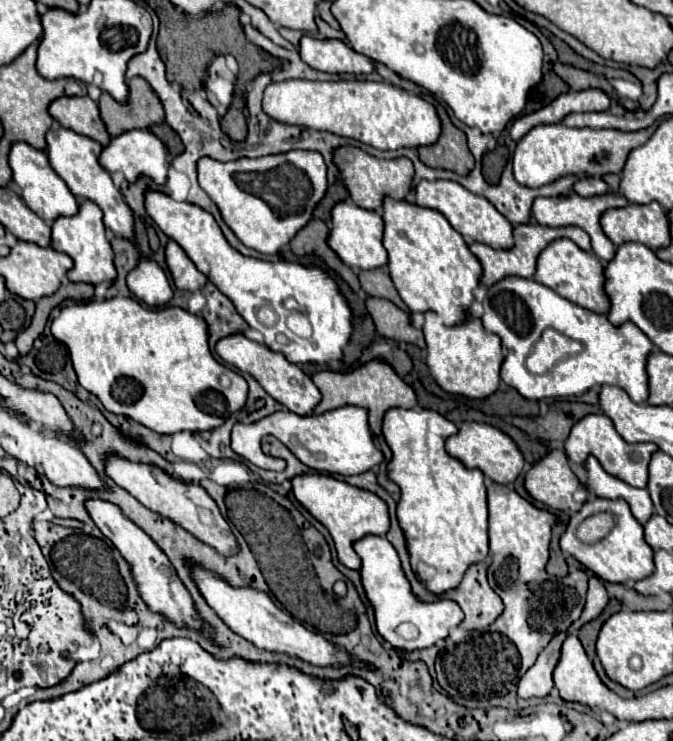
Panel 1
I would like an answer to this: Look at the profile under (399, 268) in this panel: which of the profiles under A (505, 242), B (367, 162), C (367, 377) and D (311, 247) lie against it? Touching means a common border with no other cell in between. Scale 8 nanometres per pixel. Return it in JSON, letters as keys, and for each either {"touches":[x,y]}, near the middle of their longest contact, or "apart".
{"A":{"touches":[446,218]},"B":{"touches":[392,198]},"C":"apart","D":"apart"}

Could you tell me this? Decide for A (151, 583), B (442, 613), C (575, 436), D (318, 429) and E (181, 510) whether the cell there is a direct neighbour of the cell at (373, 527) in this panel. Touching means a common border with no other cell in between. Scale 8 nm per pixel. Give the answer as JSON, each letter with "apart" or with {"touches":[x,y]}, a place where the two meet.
{"A":"apart","B":{"touches":[360,539]},"C":"apart","D":{"touches":[327,473]},"E":"apart"}

